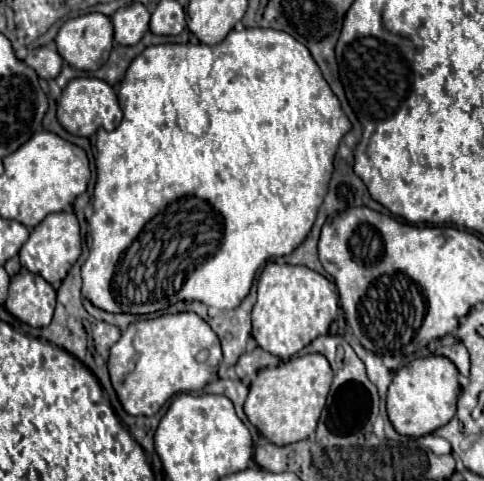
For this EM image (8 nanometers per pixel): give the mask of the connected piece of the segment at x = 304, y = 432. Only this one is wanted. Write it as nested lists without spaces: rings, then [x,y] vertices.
[[[321,353],[295,355],[289,361],[267,367],[257,373],[257,379],[249,387],[249,397],[245,401],[247,419],[261,431],[265,439],[275,445],[289,445],[307,439],[315,433],[321,409],[331,387],[333,369]]]

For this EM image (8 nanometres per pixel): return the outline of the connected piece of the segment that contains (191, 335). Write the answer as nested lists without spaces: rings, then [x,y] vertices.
[[[193,311],[135,321],[111,347],[109,375],[129,415],[155,415],[175,393],[199,391],[217,377],[221,343],[217,333]]]

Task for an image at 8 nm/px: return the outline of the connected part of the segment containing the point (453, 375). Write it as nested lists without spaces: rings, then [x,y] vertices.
[[[423,357],[407,363],[395,373],[387,393],[389,421],[399,435],[423,437],[443,427],[455,415],[459,395],[459,371],[447,357]]]

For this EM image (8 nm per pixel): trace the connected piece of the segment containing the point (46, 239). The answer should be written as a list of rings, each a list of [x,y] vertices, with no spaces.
[[[67,211],[45,217],[45,221],[41,221],[37,227],[31,229],[29,239],[25,241],[25,245],[19,251],[19,259],[23,261],[23,265],[31,273],[39,273],[41,277],[45,277],[53,287],[61,285],[61,281],[65,279],[71,265],[79,259],[79,255],[81,255],[79,221],[77,221],[75,213],[67,213]]]

